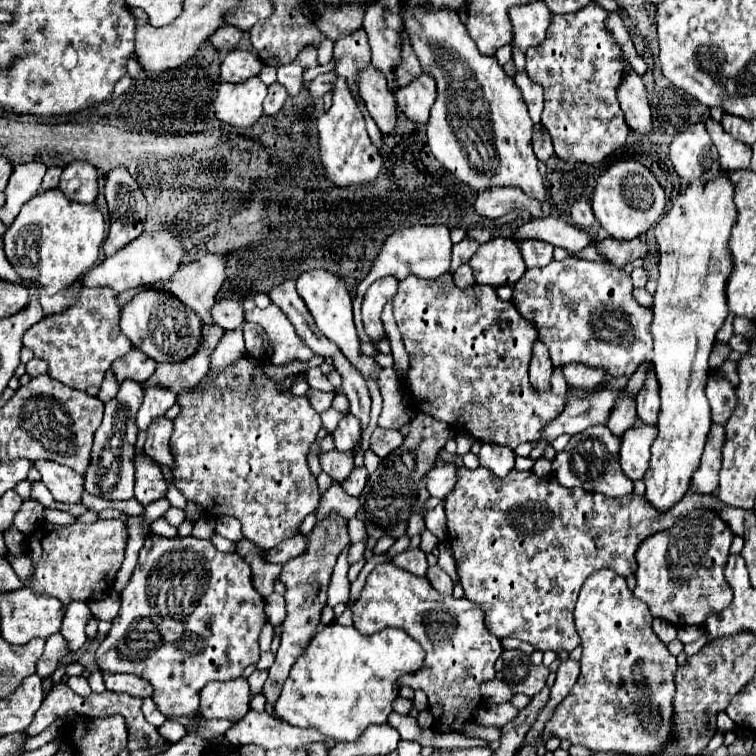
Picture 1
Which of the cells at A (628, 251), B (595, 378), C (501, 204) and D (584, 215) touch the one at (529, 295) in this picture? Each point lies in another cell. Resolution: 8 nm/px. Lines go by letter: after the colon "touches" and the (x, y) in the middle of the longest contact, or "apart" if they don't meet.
A: touches (614, 265)
B: touches (586, 365)
C: apart
D: apart

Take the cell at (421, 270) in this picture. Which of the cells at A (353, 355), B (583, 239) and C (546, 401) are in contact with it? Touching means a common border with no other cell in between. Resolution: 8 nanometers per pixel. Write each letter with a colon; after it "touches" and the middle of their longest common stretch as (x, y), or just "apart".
A: touches (354, 322)
B: apart
C: touches (424, 277)

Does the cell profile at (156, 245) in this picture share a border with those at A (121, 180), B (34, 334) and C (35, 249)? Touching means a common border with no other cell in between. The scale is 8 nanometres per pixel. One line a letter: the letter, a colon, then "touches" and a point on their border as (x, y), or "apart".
A: touches (123, 246)
B: touches (103, 288)
C: touches (87, 271)

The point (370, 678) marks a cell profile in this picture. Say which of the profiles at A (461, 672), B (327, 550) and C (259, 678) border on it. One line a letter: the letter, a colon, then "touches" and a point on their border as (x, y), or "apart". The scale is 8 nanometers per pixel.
A: touches (409, 637)
B: touches (291, 666)
C: apart

